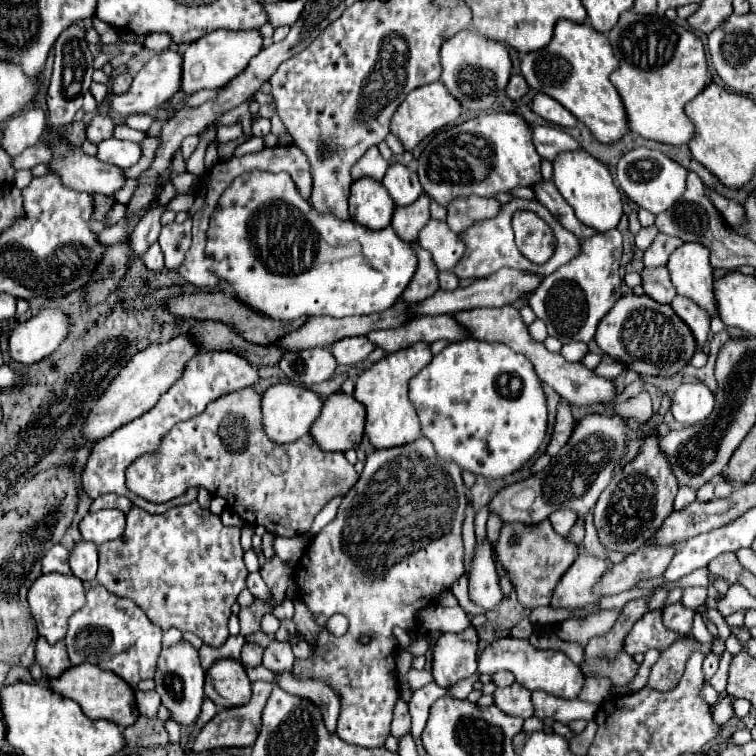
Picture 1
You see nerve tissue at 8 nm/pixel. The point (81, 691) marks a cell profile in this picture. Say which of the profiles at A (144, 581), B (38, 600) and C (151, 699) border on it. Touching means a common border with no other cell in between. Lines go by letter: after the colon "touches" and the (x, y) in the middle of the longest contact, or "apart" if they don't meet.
A: apart
B: apart
C: touches (136, 702)

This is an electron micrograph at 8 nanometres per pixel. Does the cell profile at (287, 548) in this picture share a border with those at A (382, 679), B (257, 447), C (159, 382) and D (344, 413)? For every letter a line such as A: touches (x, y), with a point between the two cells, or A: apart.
A: touches (303, 549)
B: touches (292, 536)
C: apart
D: apart

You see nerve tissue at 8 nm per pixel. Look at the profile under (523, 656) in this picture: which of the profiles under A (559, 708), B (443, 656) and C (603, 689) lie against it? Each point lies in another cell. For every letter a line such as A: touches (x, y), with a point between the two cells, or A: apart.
A: touches (554, 695)
B: touches (477, 662)
C: touches (581, 689)

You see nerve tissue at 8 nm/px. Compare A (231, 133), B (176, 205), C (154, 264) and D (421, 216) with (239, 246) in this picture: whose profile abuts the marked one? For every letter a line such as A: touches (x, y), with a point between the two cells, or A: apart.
A: apart
B: apart
C: apart
D: touches (398, 235)

